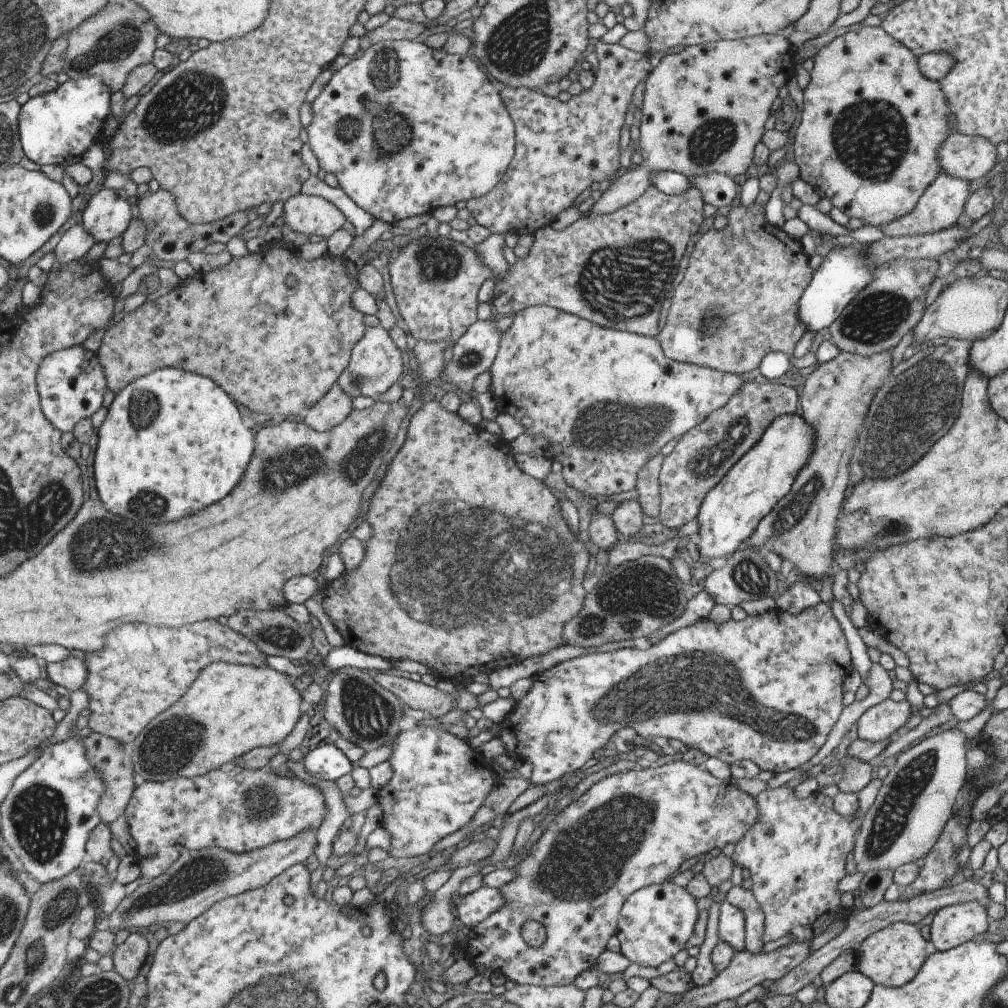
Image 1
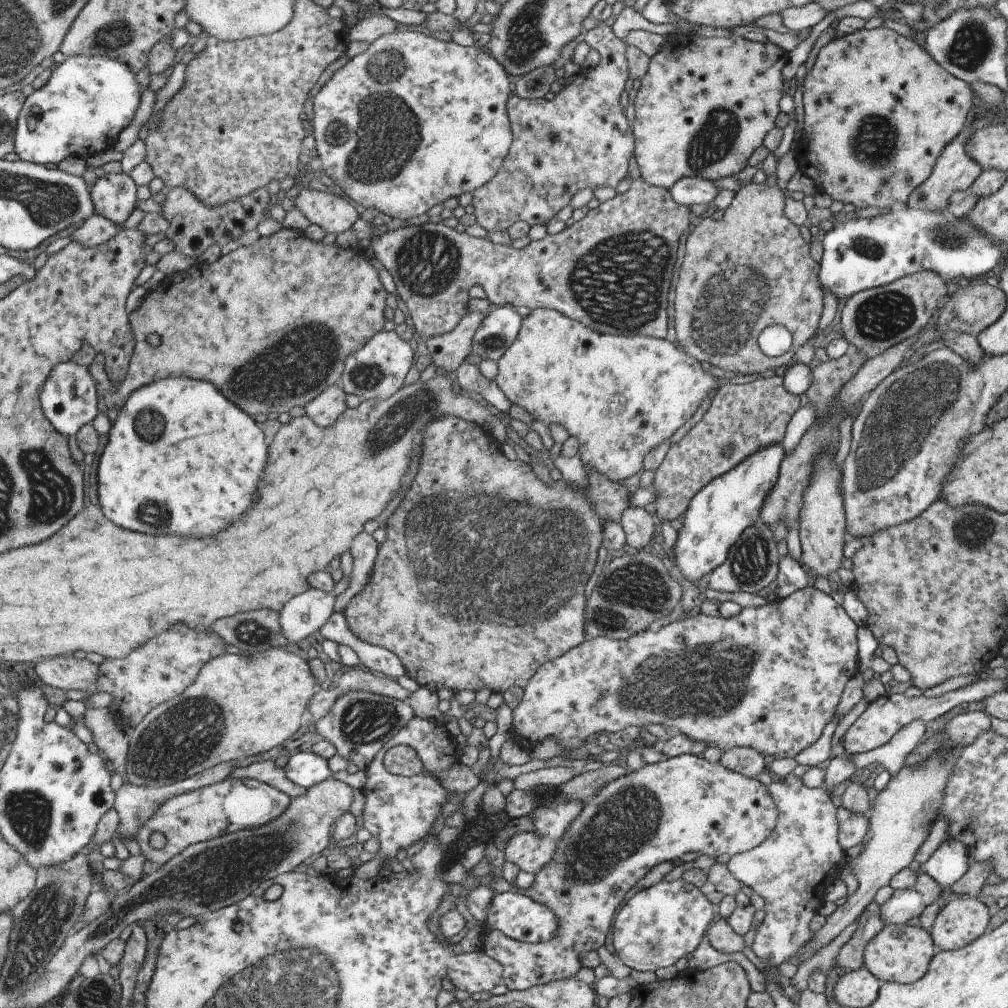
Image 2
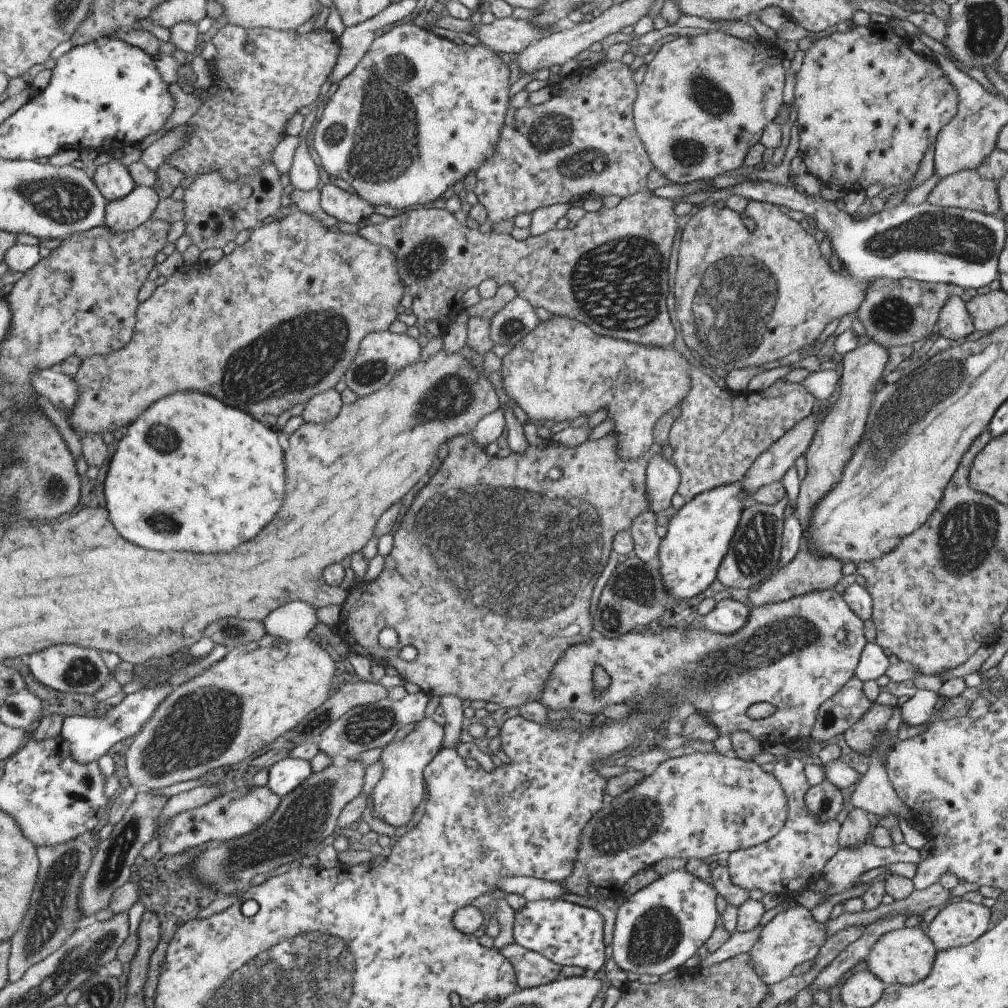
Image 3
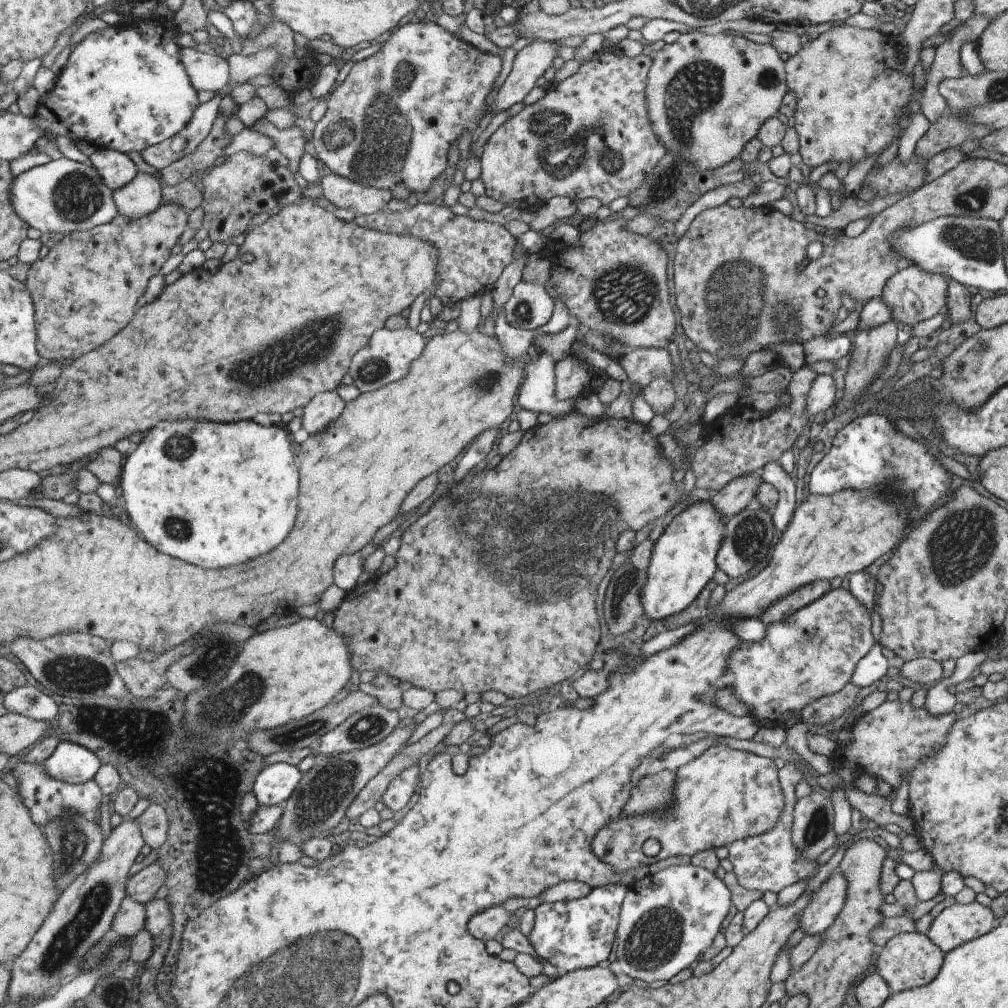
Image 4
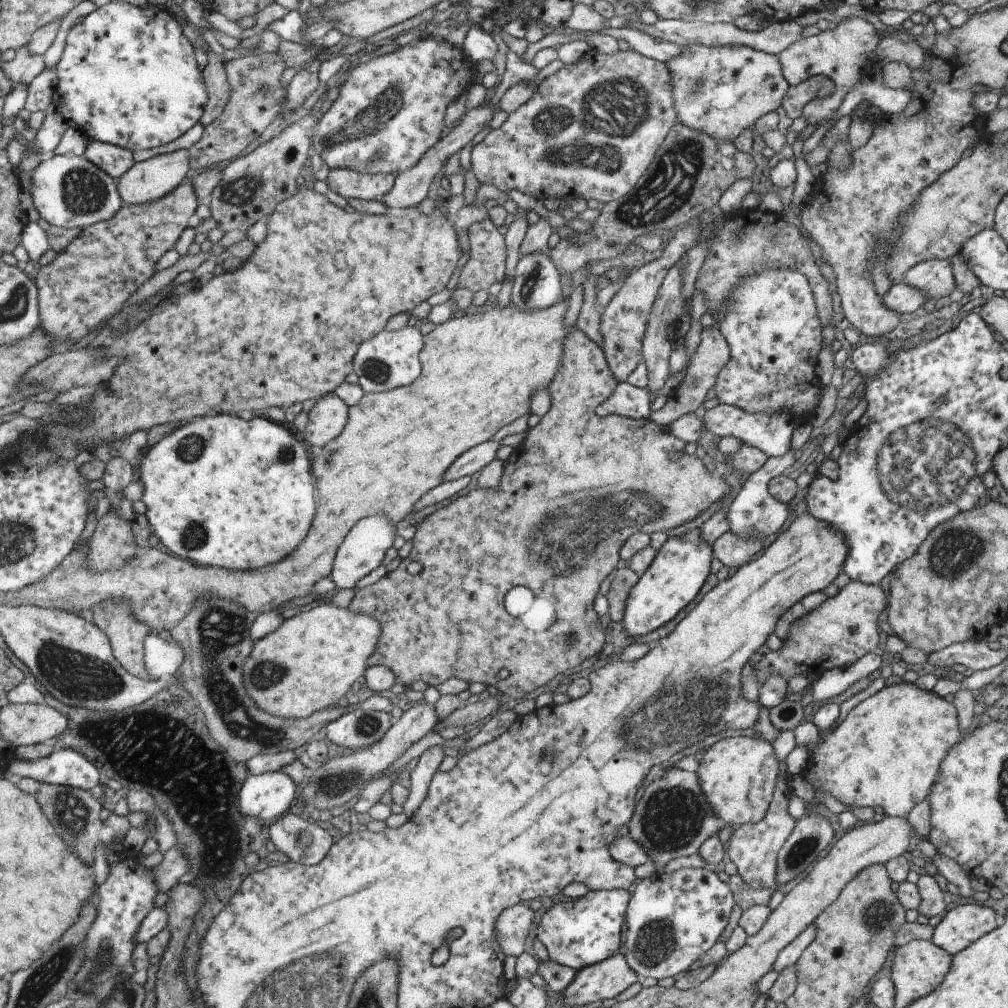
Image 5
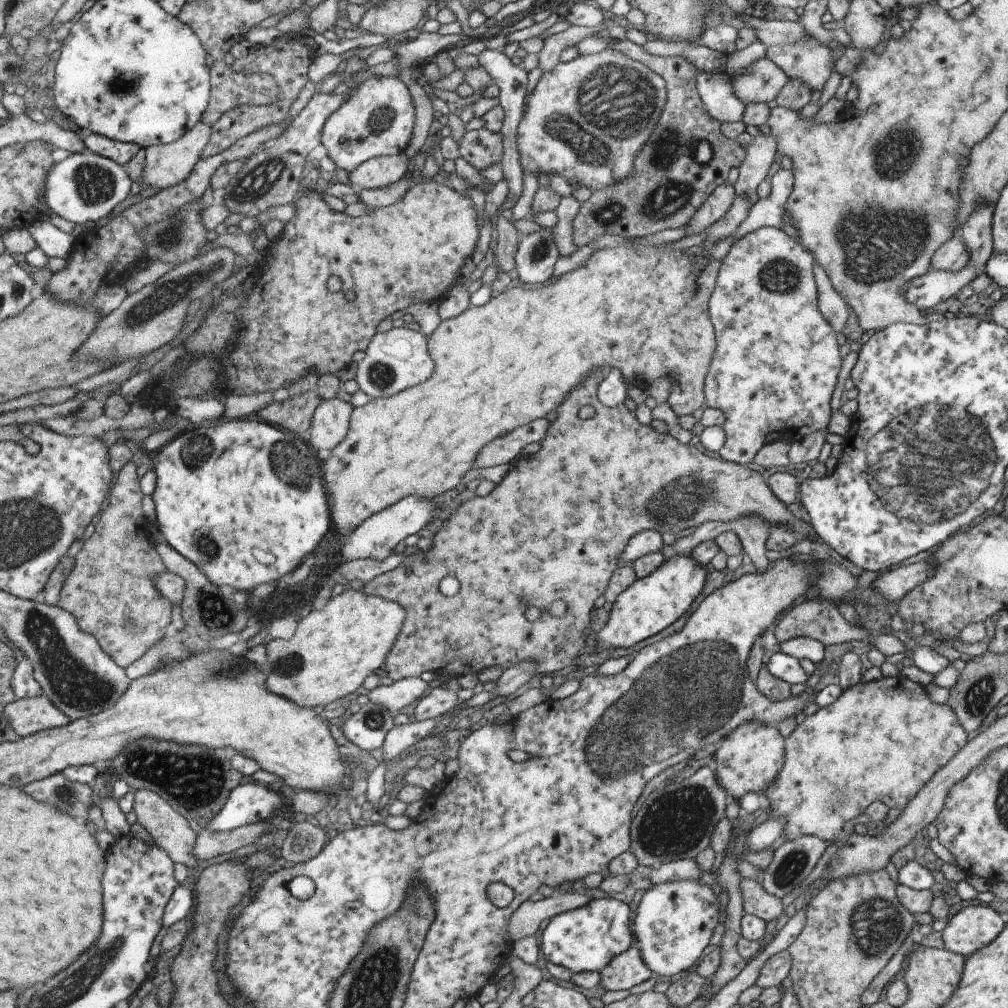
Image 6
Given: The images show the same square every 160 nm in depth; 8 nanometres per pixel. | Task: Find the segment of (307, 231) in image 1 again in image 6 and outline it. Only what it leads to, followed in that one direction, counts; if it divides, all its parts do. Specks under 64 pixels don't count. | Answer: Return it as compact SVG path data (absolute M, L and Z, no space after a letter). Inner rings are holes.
M403 152L395 156L377 156L359 164L347 178L358 190L381 189L403 177L407 162L409 159Z

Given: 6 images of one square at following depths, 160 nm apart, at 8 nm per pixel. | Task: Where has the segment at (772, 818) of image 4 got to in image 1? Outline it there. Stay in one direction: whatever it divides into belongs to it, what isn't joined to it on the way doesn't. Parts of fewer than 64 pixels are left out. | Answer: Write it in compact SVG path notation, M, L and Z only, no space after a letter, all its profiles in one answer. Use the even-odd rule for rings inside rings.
M671 761L658 767L650 766L646 769L637 767L631 771L621 771L620 773L606 776L595 782L583 794L575 796L569 805L564 806L543 830L538 840L535 841L529 852L525 854L525 858L515 864L514 870L516 871L516 875L512 878L512 881L502 884L497 889L502 894L505 902L490 915L487 915L481 922L478 922L477 925L470 928L469 935L467 936L467 947L463 954L464 958L472 966L484 967L493 972L501 972L507 980L511 980L517 985L546 987L571 984L581 971L595 966L597 957L606 950L607 944L614 940L618 912L630 894L647 885L671 882L669 881L669 877L677 874L677 868L681 866L684 860L695 858L695 856L699 856L703 852L708 853L711 848L717 847L721 849L727 843L735 844L752 827L752 824L757 820L757 816L756 800L739 790L735 780L731 777L724 781L718 780L706 771L705 768L691 763ZM527 921L537 921L544 926L546 942L543 945L530 947L524 943L520 930L523 923Z

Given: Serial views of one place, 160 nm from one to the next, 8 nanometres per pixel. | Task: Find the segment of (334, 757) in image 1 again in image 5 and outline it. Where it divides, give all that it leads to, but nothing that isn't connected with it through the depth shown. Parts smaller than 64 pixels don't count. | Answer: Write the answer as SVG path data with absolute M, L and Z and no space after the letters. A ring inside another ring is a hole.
M281 771L250 774L239 789L238 810L242 817L255 817L269 823L289 810L297 793L298 786Z

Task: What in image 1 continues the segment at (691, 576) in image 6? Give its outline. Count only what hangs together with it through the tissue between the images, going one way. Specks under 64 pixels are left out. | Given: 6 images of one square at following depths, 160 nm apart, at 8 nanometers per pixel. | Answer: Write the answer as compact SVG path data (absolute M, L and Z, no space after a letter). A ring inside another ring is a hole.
M796 413L783 415L771 421L763 431L759 440L727 471L727 474L711 489L701 501L697 520L699 531L693 538L698 546L699 561L705 563L710 558L727 558L747 541L756 529L757 523L772 506L779 502L791 488L795 475L807 464L808 458L814 449L814 430Z

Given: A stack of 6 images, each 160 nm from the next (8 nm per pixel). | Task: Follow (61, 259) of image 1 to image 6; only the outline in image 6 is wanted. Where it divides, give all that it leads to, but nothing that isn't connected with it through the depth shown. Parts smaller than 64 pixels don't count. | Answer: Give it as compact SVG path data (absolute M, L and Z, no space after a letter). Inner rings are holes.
M200 120L196 126L187 130L187 133L177 138L175 142L148 147L146 149L147 162L145 162L143 178L139 182L149 188L157 188L159 191L179 185L179 182L189 177L191 170L199 162L201 152L204 152L204 149L210 142L211 129L210 126L207 126L206 123Z

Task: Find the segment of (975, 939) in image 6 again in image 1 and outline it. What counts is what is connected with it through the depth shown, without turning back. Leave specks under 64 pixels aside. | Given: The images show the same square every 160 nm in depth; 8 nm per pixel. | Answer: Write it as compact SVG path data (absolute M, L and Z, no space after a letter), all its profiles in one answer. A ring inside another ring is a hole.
M967 901L935 911L929 925L929 938L937 951L944 951L985 934L989 920L982 903Z

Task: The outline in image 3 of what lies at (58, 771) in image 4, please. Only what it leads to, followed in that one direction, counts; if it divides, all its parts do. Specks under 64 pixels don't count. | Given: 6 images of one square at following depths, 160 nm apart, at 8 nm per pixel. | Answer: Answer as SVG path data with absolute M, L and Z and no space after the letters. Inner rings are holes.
M213 644L210 653L201 657L195 662L182 668L178 674L172 675L163 685L159 685L154 689L143 687L137 692L130 693L114 707L111 707L104 715L100 717L88 717L85 715L69 715L64 719L62 726L62 738L72 744L74 757L82 763L97 762L106 752L113 748L113 744L117 744L120 739L135 736L141 732L145 723L156 713L160 704L169 696L175 687L194 677L199 671L211 666L220 658L225 656L228 647L223 644Z

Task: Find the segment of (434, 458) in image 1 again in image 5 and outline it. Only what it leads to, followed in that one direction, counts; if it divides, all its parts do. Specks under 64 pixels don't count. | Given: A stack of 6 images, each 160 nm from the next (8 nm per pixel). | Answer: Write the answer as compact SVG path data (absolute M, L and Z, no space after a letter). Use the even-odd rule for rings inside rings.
M573 326L563 339L558 372L547 388L551 401L549 410L540 416L539 422L533 428L527 428L523 441L512 448L510 455L504 462L498 486L495 486L495 489L484 489L477 486L475 490L471 490L463 496L458 495L447 506L435 510L417 522L413 526L412 538L409 538L412 544L409 561L407 558L403 558L401 562L393 564L393 572L388 569L388 572L372 585L354 592L346 609L352 613L373 615L380 623L378 644L367 658L367 666L388 666L395 675L396 682L404 687L412 682L417 682L417 680L421 680L428 687L436 687L447 679L455 677L468 685L472 682L481 682L485 686L494 686L498 691L506 694L508 698L521 700L523 696L527 696L533 690L547 684L557 674L563 674L565 670L569 671L578 664L585 666L590 657L600 655L603 631L599 624L599 617L593 609L593 600L599 595L597 590L601 581L611 570L615 570L620 565L618 550L626 538L637 531L649 535L652 532L665 531L667 528L683 524L695 518L709 505L715 501L718 502L723 494L725 497L729 492L725 480L719 476L717 478L710 476L710 472L702 466L695 454L685 454L683 449L687 448L686 444L669 434L665 427L655 424L648 418L628 419L619 415L598 417L594 408L607 398L617 383L606 365L604 354L599 346L585 333ZM413 560L417 564L421 564L421 570L415 575L407 572L407 564ZM518 586L528 588L534 596L548 598L551 601L551 606L554 606L554 610L549 610L549 622L547 622L547 626L543 626L543 630L527 629L527 622L523 622L523 618L511 616L505 610L503 604L505 593Z

